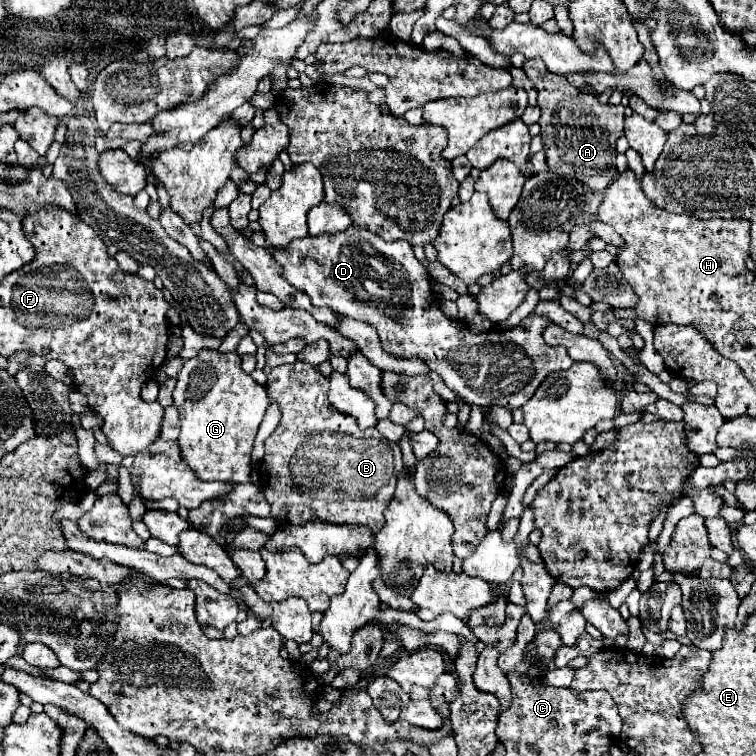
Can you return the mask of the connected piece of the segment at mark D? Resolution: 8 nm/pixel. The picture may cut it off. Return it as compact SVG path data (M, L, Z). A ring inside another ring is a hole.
M349 227L345 233L295 239L287 245L287 249L271 251L271 257L283 267L283 277L293 287L305 291L315 307L331 307L339 315L369 323L377 329L381 345L389 355L397 359L421 359L431 371L439 373L445 385L459 397L463 397L463 401L469 405L499 405L513 411L515 407L523 407L523 403L531 399L531 395L549 373L573 365L565 347L549 347L543 341L543 329L549 321L547 317L529 315L515 329L493 329L483 333L471 331L463 321L445 317L445 313L437 305L439 299L431 289L431 277L427 269L415 259L411 243L385 243L379 235L373 235L367 229Z

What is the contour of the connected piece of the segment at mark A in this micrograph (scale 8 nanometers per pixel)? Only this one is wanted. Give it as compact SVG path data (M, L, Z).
M527 59L523 65L529 81L537 87L537 105L541 109L539 125L547 167L561 175L573 175L585 189L603 191L615 181L615 141L623 135L625 107L603 105L591 93L581 93L565 77L547 71L543 59Z

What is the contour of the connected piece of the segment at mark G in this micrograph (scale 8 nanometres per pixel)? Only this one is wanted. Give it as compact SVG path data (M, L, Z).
M219 349L199 351L197 357L185 361L173 399L181 413L181 453L197 477L251 483L251 451L269 399L265 387L241 369L241 355L237 351L221 353Z

